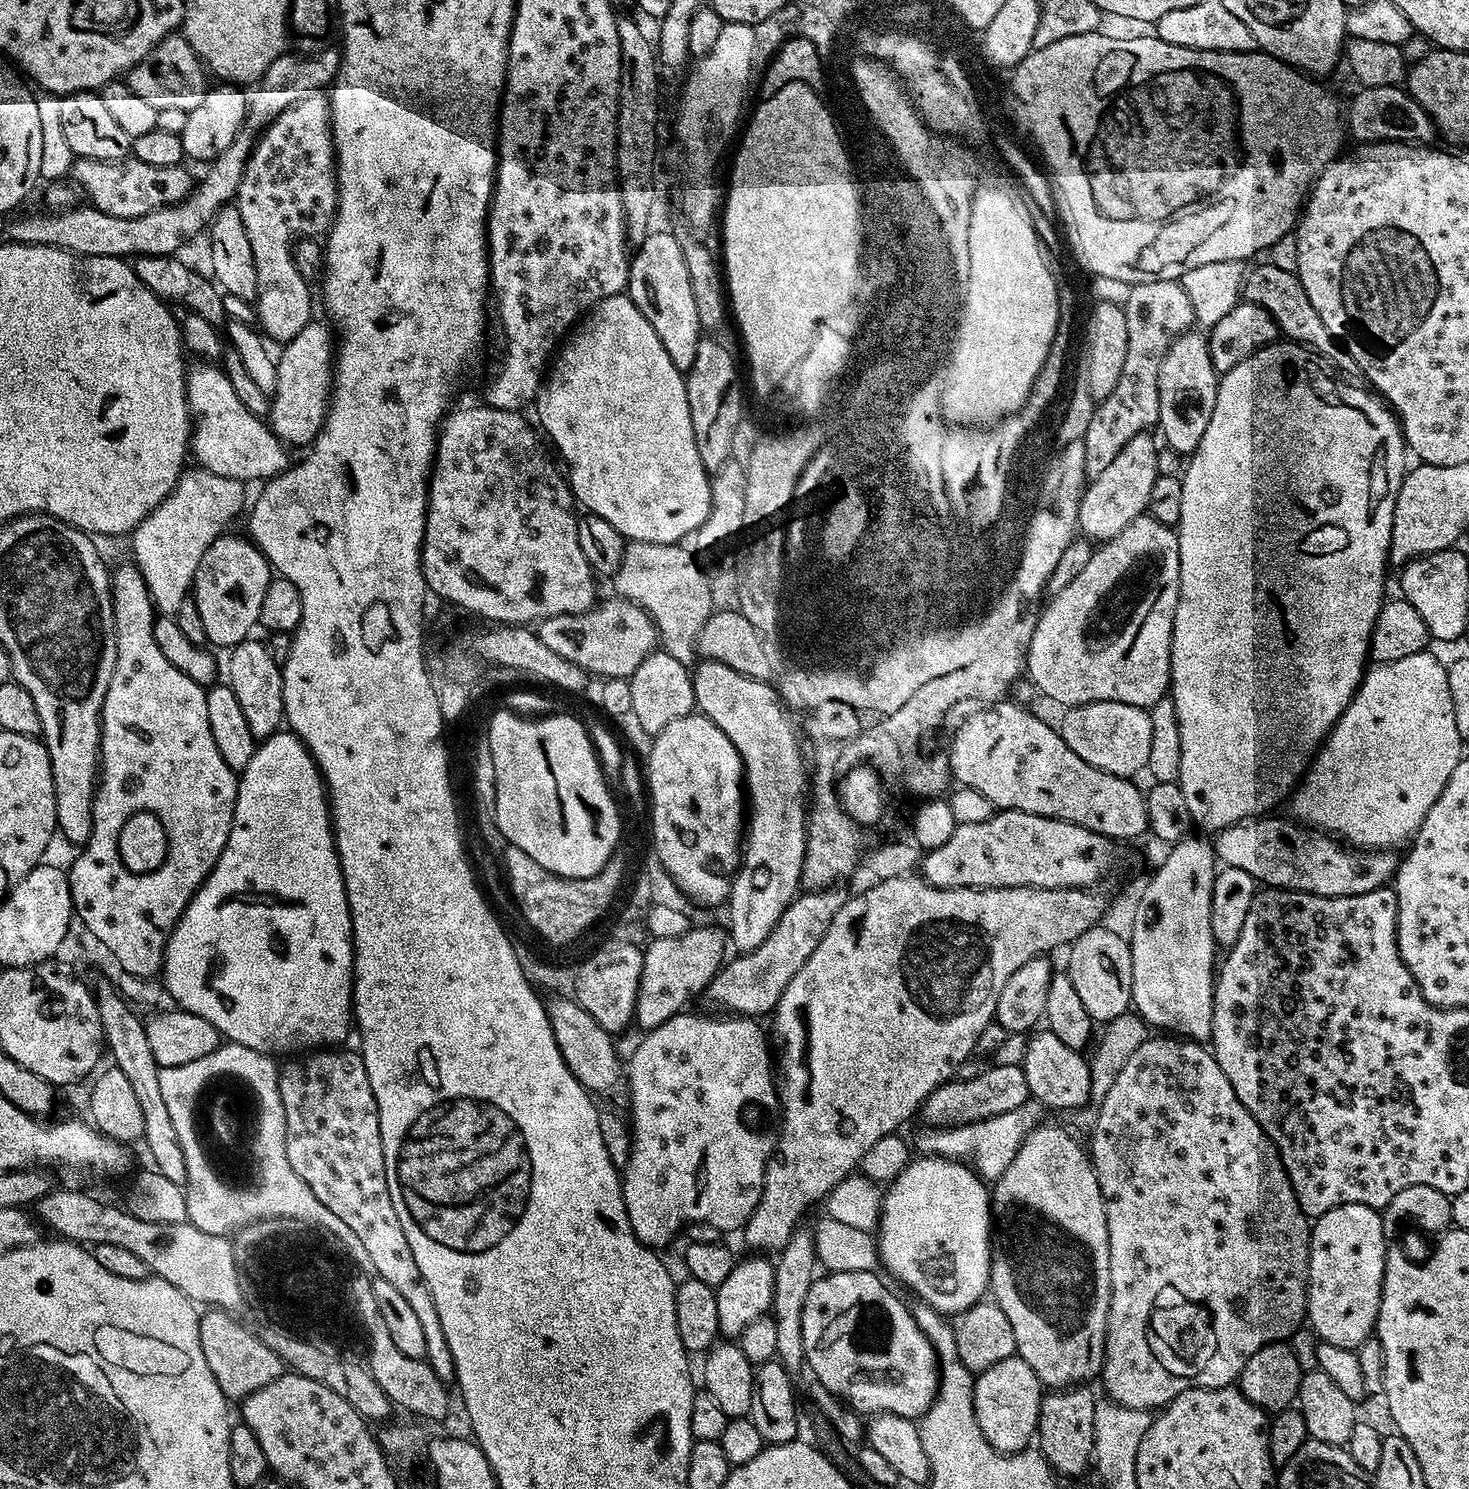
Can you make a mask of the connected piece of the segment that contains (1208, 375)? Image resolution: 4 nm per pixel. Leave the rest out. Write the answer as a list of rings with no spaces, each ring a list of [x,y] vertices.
[[[1200,330],[1183,332],[1173,340],[1166,358],[1162,358],[1162,370],[1158,370],[1158,432],[1162,440],[1164,435],[1163,443],[1178,453],[1191,454],[1202,442],[1206,426],[1210,426],[1217,394],[1218,373],[1214,362],[1210,362],[1207,335]]]

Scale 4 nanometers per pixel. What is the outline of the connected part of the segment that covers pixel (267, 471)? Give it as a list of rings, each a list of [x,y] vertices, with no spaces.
[[[196,362],[187,369],[188,411],[192,417],[190,452],[195,463],[207,472],[231,480],[267,482],[290,466],[289,449],[273,434],[261,417],[242,406],[220,366]]]

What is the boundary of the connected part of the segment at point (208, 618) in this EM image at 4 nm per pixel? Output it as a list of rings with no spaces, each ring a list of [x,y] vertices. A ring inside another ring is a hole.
[[[221,534],[202,554],[202,562],[198,562],[196,576],[192,580],[191,599],[196,601],[198,614],[202,617],[202,626],[206,630],[208,644],[231,650],[242,641],[253,635],[252,627],[255,629],[260,622],[260,611],[262,610],[262,597],[266,595],[266,586],[274,579],[274,569],[266,557],[260,553],[260,549],[252,543],[251,539],[240,536],[228,536]]]

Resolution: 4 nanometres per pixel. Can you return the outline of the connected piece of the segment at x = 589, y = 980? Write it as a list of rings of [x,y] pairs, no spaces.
[[[608,942],[605,948],[600,948],[593,956],[586,957],[575,969],[572,988],[574,999],[582,1010],[602,1026],[602,1030],[618,1034],[627,1024],[633,1023],[643,961],[641,945]]]

